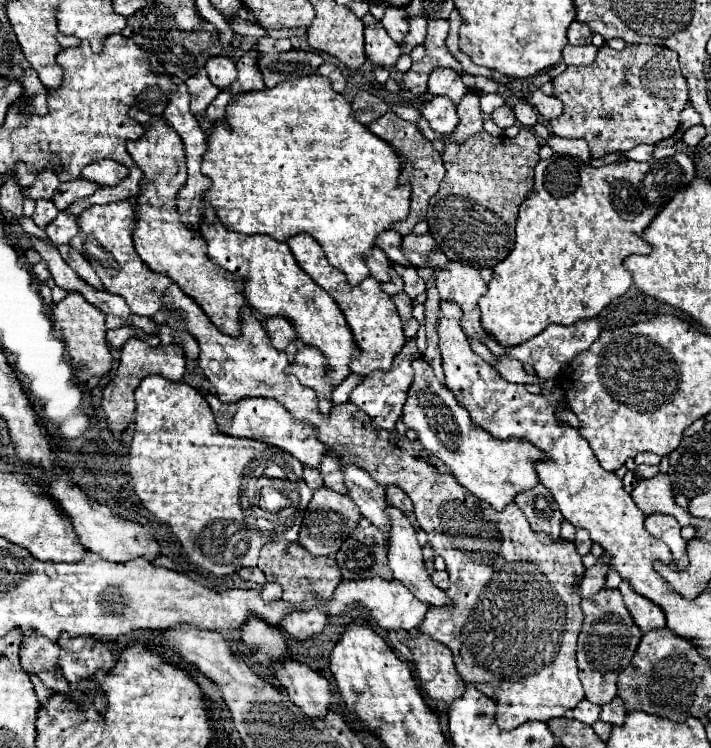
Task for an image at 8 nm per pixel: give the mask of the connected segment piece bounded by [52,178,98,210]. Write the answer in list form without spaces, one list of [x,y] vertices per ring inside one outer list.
[[[76,178],[70,182],[62,182],[52,198],[52,202],[56,204],[58,210],[66,210],[72,202],[80,200],[80,198],[88,198],[90,194],[94,194],[98,188],[96,182],[84,180],[84,178]]]

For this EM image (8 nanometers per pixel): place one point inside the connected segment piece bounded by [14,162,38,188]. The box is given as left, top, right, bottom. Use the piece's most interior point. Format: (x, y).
(23, 175)

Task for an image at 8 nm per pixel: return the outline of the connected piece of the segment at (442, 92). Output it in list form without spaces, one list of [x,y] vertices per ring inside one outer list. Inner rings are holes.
[[[436,68],[430,72],[428,92],[432,96],[448,96],[454,104],[458,104],[464,98],[464,92],[468,92],[468,88],[464,86],[458,72],[450,68]]]

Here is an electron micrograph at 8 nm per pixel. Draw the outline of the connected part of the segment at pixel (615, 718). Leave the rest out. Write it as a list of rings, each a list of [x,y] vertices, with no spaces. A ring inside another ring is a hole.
[[[616,696],[612,702],[608,702],[608,704],[602,706],[600,720],[616,726],[616,724],[622,724],[622,722],[624,722],[624,716],[626,716],[626,708],[624,708],[624,704],[622,704],[622,702],[618,700],[618,696]]]

